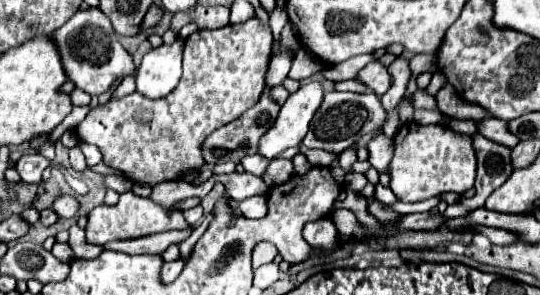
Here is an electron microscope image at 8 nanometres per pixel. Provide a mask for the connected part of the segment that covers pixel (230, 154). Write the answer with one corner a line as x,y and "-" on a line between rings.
264,89
260,101
250,107
246,113
242,113
242,117
234,119
230,125
224,125
222,129
216,129
204,143
202,143
202,157
208,165
216,165
220,161
234,161
238,163
244,155
252,155
258,149
258,141
262,137
262,133
266,133
266,129
270,129
270,123
276,121
280,111
280,105
276,101
272,101
268,97
268,89

